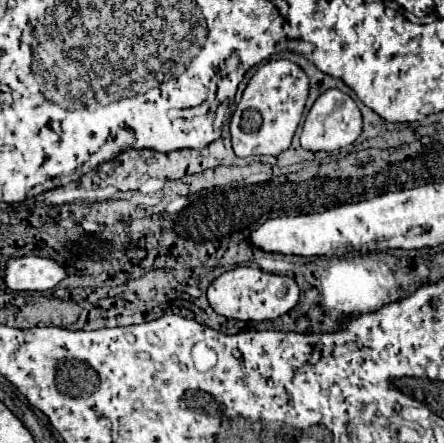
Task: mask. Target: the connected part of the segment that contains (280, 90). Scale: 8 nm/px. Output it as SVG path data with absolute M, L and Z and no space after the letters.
M271 59L261 65L257 73L249 79L243 97L231 117L231 141L235 155L279 155L287 151L301 123L307 93L309 79L299 65L287 59Z

